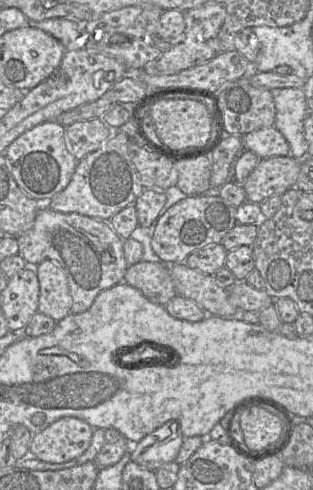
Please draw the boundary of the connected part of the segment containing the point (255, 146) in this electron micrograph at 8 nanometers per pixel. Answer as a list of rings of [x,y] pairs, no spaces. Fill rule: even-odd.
[[[274,126],[252,131],[243,135],[244,148],[255,153],[260,159],[290,155],[290,147]]]

